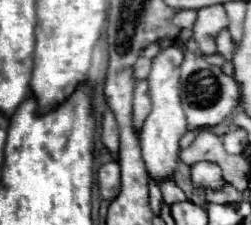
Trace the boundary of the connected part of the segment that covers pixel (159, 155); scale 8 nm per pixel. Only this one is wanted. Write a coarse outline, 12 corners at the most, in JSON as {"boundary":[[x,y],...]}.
{"boundary":[[184,49],[152,59],[152,113],[140,133],[150,177],[172,175],[186,133],[180,107]]}

